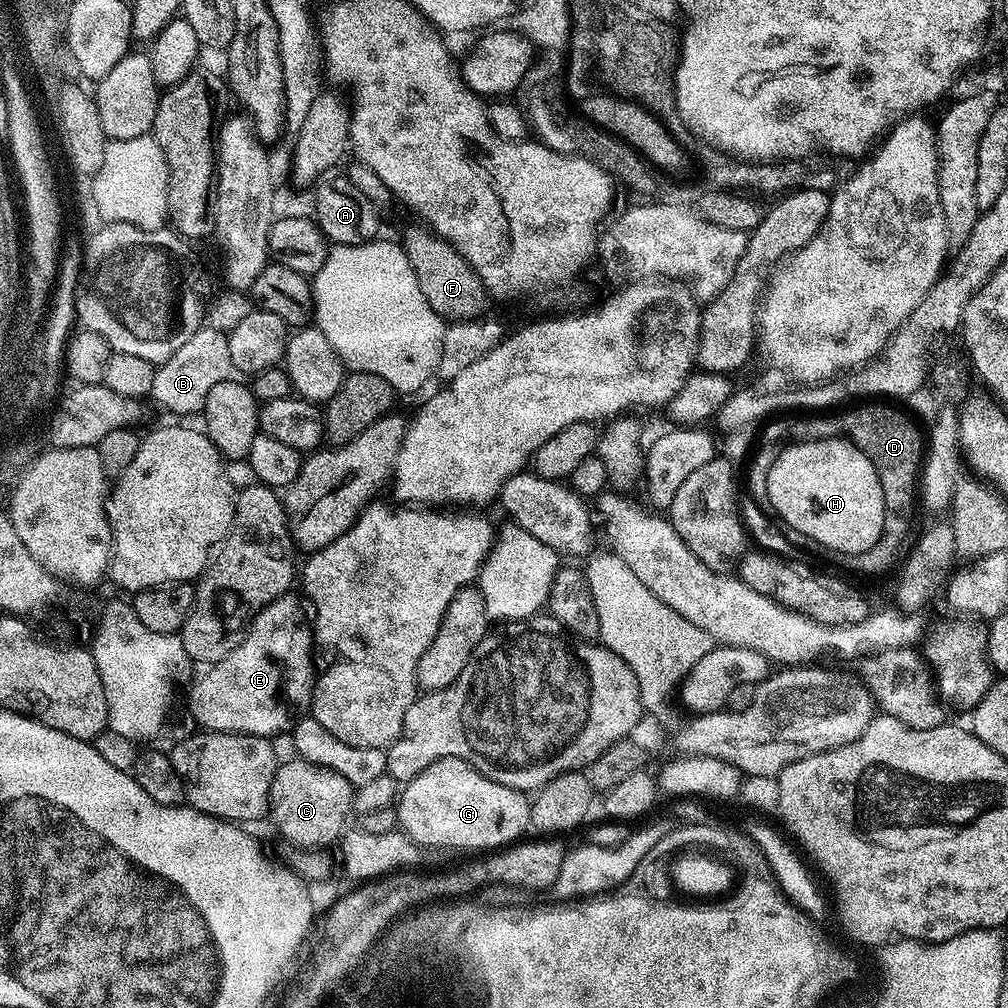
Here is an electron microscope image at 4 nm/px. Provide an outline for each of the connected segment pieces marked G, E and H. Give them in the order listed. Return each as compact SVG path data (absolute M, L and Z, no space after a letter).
M449 756L440 757L430 766L426 766L426 770L407 781L395 805L399 827L415 844L427 846L429 849L444 848L449 844L452 848L490 848L488 850L503 849L519 841L525 835L524 831L529 831L529 807L530 800L525 793L519 792L517 788L502 786L483 776L473 764Z
M285 594L283 596L279 596L277 600L271 600L269 604L264 605L264 607L261 608L260 611L257 612L256 615L252 617L245 631L244 639L238 642L238 646L234 646L234 650L230 650L230 654L226 654L226 658L222 658L221 660L219 660L219 662L217 662L217 664L211 665L211 667L209 667L207 671L205 671L208 673L206 673L205 676L202 677L201 680L198 681L197 684L193 686L192 694L188 702L190 704L190 708L192 710L193 716L196 718L197 722L200 723L199 727L201 729L207 730L209 732L237 732L239 736L266 736L269 738L276 738L279 737L276 736L279 734L279 732L284 732L284 734L291 733L292 729L296 727L297 722L299 722L299 720L309 715L310 709L312 707L312 692L316 688L316 682L318 679L318 667L316 668L316 660L314 657L312 657L312 644L314 645L314 628L313 625L310 623L310 616L309 613L306 611L306 608L305 608L306 613L304 613L304 608L302 605L300 605L301 597L299 595L297 595L298 597L292 595L293 594Z
M845 438L792 442L787 446L789 448L784 446L779 449L778 458L769 472L771 511L799 533L814 538L815 542L830 550L854 555L870 550L884 530L885 509L882 484L866 454L852 444L851 439Z

